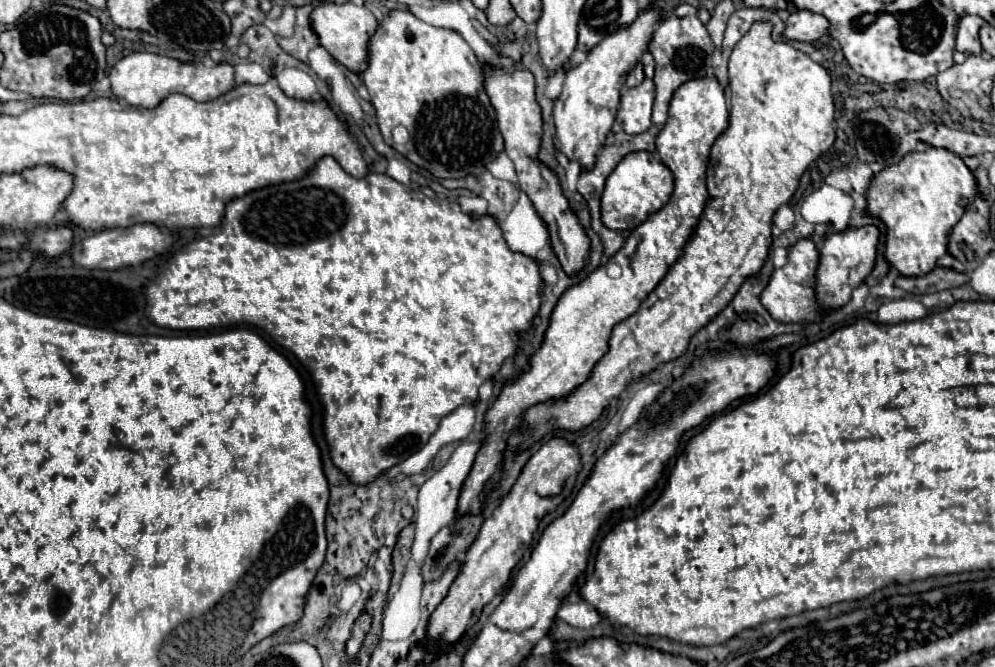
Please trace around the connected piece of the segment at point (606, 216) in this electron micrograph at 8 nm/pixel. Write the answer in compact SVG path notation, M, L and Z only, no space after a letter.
M633 151L625 155L615 171L607 177L605 191L601 197L601 219L613 231L633 231L643 223L653 211L661 209L673 191L673 175L667 165L663 165L655 153Z

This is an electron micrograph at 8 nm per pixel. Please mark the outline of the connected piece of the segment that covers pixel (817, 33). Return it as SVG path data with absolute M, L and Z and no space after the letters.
M799 9L799 11L789 15L783 35L787 39L813 43L813 41L821 39L829 31L829 27L831 27L831 23L823 15L807 11L807 9Z

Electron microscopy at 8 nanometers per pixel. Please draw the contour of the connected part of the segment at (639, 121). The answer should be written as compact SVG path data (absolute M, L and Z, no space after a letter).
M645 79L641 85L633 89L623 89L617 121L623 125L625 133L637 135L651 127L653 97L655 97L655 83L651 79Z

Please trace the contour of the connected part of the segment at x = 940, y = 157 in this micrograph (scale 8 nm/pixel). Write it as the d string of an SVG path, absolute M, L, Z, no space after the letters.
M929 147L925 153L907 153L897 165L885 167L877 173L869 187L869 213L883 219L887 225L887 243L885 257L887 261L901 273L909 277L921 277L935 269L937 261L947 255L947 239L951 235L951 227L961 219L965 207L975 199L975 173L963 163L963 159L947 149Z

